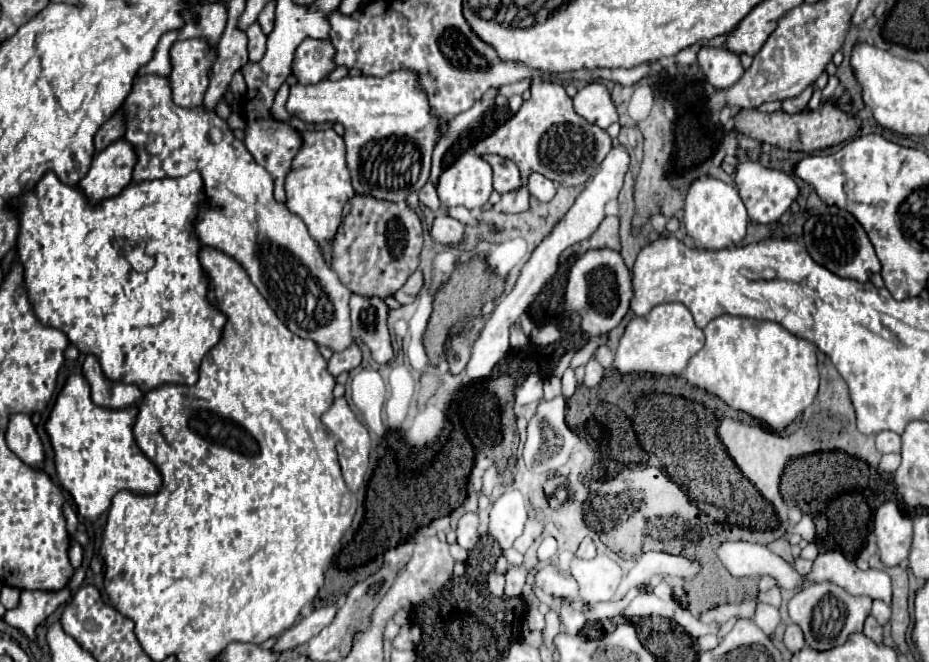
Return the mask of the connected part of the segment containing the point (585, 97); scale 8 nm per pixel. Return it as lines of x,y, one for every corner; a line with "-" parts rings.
589,83
585,85
573,99
573,109
585,121
607,129
611,123
617,121
617,109
611,101
611,95
603,83

